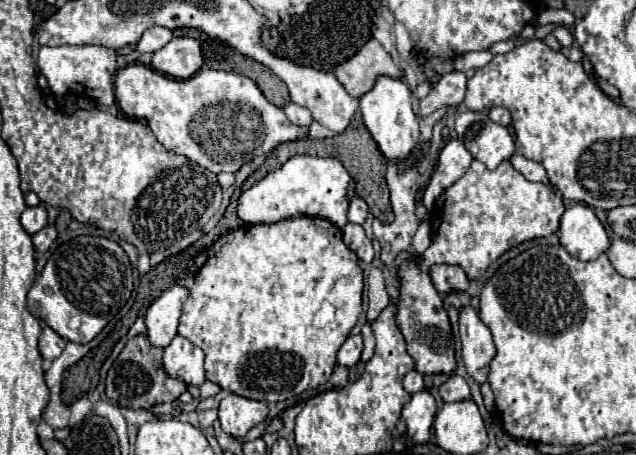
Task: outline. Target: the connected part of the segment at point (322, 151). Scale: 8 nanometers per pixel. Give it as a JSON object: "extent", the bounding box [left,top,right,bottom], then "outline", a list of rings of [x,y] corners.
{"extent":[288,112,394,222],"outline":[[[356,112],[356,116],[352,118],[350,126],[342,132],[342,134],[336,134],[332,140],[326,138],[326,140],[296,140],[296,142],[288,142],[288,154],[290,156],[296,156],[296,154],[312,154],[312,156],[330,156],[330,158],[338,158],[344,168],[348,170],[348,174],[352,176],[354,180],[354,188],[356,188],[356,194],[370,206],[370,212],[380,220],[380,222],[386,222],[390,220],[394,214],[392,214],[392,206],[390,206],[390,198],[388,198],[388,186],[386,186],[386,166],[388,166],[388,160],[384,158],[384,154],[380,152],[378,144],[374,142],[372,134],[368,132],[368,128],[364,126],[362,122],[362,116],[360,112]]]}

